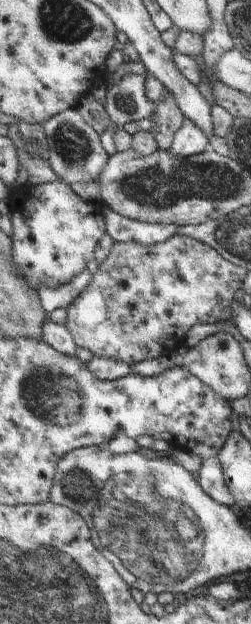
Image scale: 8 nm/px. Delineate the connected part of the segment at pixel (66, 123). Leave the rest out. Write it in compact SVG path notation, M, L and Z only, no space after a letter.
M76 108L56 114L55 118L43 124L43 128L47 136L45 157L58 179L68 185L78 184L80 186L96 181L99 175L105 172L108 156L100 145L98 135L88 124L84 123Z

